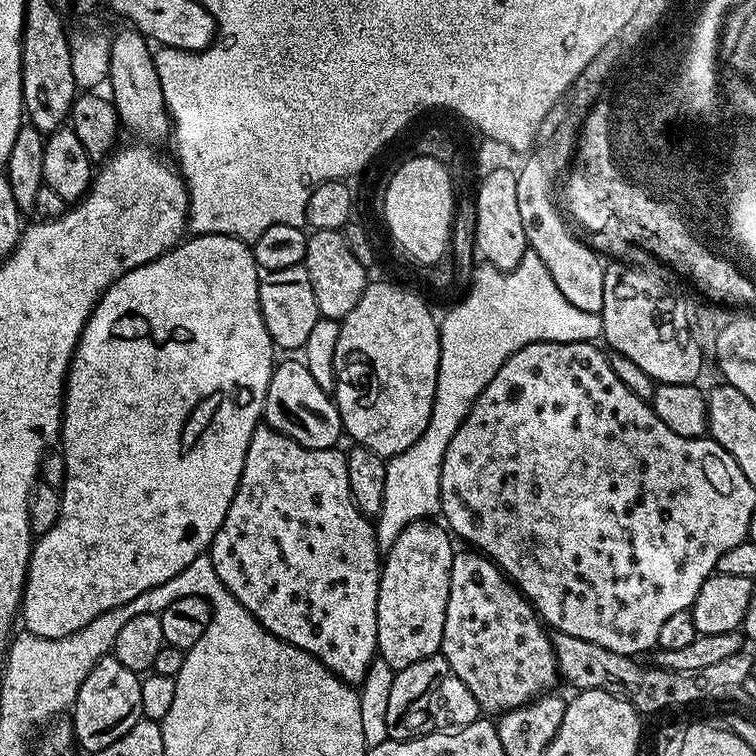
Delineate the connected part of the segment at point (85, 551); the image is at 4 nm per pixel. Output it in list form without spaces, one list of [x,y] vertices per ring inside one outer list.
[[[218,234],[193,235],[188,239],[169,252],[163,252],[156,260],[125,270],[102,292],[95,310],[84,324],[76,352],[72,355],[68,381],[64,384],[64,421],[60,427],[60,444],[66,470],[64,487],[59,489],[60,513],[58,522],[54,522],[52,529],[33,543],[24,583],[22,624],[24,620],[23,627],[35,636],[62,638],[66,634],[74,634],[82,630],[86,622],[94,622],[98,614],[131,605],[138,594],[154,586],[162,586],[162,582],[170,582],[174,574],[182,574],[182,570],[186,570],[186,566],[190,566],[194,558],[205,555],[211,549],[212,539],[218,534],[226,518],[226,510],[230,510],[230,502],[234,498],[242,466],[246,462],[250,438],[264,414],[264,399],[274,367],[274,345],[262,318],[262,272],[256,267],[251,247],[233,236]]]

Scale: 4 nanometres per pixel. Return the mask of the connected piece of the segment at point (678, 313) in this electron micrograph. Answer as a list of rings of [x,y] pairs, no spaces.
[[[652,257],[633,265],[633,270],[619,267],[619,263],[612,262],[604,270],[602,310],[599,312],[603,343],[608,343],[612,352],[630,358],[630,362],[646,370],[657,384],[696,384],[704,368],[704,352],[684,321],[690,316],[689,301],[677,296],[677,288],[663,279],[665,271]]]

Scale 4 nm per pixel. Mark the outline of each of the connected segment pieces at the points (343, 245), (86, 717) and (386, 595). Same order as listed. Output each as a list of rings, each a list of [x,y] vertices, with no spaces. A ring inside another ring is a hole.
[[[313,231],[308,237],[302,266],[310,274],[310,286],[314,286],[314,302],[325,320],[343,320],[346,314],[350,314],[350,310],[354,310],[354,306],[358,306],[358,298],[362,298],[370,283],[369,269],[364,268],[358,258],[354,258],[343,231]]]
[[[104,654],[92,664],[86,682],[76,695],[76,703],[70,709],[72,733],[76,735],[77,745],[85,748],[88,754],[106,750],[113,742],[118,742],[130,726],[134,726],[143,717],[141,677],[134,670],[126,670],[122,662],[111,654]]]
[[[427,519],[406,526],[382,560],[376,607],[376,651],[392,670],[422,662],[422,658],[437,655],[440,650],[454,547],[453,537],[439,523],[432,523],[436,522]]]

